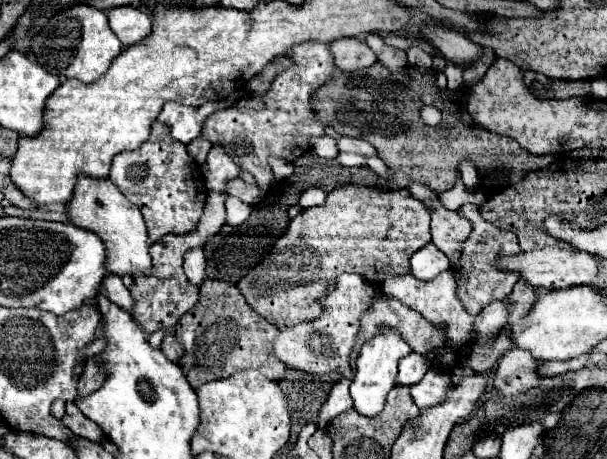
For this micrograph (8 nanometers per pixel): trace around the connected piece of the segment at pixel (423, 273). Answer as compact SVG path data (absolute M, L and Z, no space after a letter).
M426 244L410 258L410 270L420 280L436 278L440 272L448 268L450 268L450 260L436 244Z

